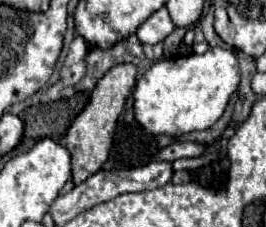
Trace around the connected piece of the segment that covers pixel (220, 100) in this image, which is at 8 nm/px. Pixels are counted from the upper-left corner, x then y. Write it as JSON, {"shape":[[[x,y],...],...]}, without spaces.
{"shape":[[[213,46],[205,54],[189,54],[179,58],[163,58],[155,62],[135,86],[135,120],[151,134],[173,134],[183,136],[195,130],[211,128],[229,104],[231,94],[239,88],[239,62],[227,48]]]}

